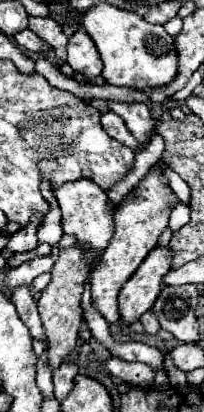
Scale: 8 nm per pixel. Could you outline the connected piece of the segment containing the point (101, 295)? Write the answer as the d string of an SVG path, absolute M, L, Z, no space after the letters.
M154 165L146 177L136 185L134 197L122 201L114 211L114 235L108 243L108 247L100 255L100 263L90 275L90 287L94 305L100 309L100 313L106 317L108 323L118 323L118 293L122 285L130 279L130 275L138 269L138 265L146 259L146 255L152 251L152 247L158 245L158 237L168 227L170 211L178 203L178 197L168 185L168 177L164 173L162 165Z

